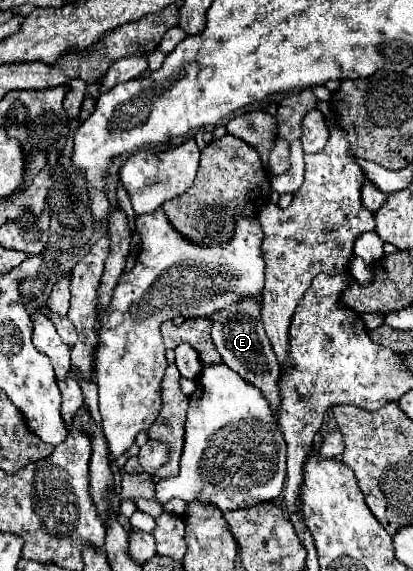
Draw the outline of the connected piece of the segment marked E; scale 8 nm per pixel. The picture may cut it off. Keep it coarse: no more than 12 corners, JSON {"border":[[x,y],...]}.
{"border":[[257,300],[211,316],[223,364],[265,394],[277,422],[281,370]]}

